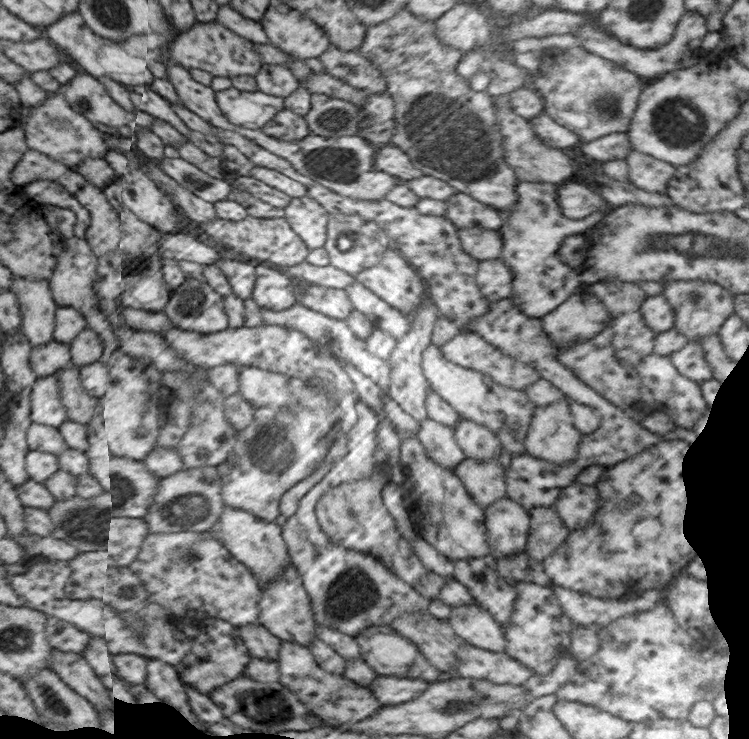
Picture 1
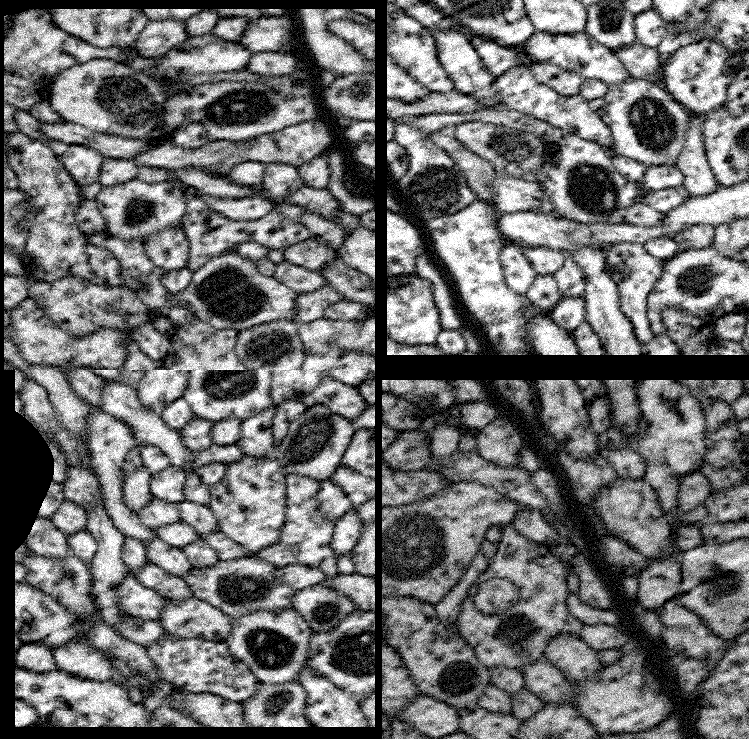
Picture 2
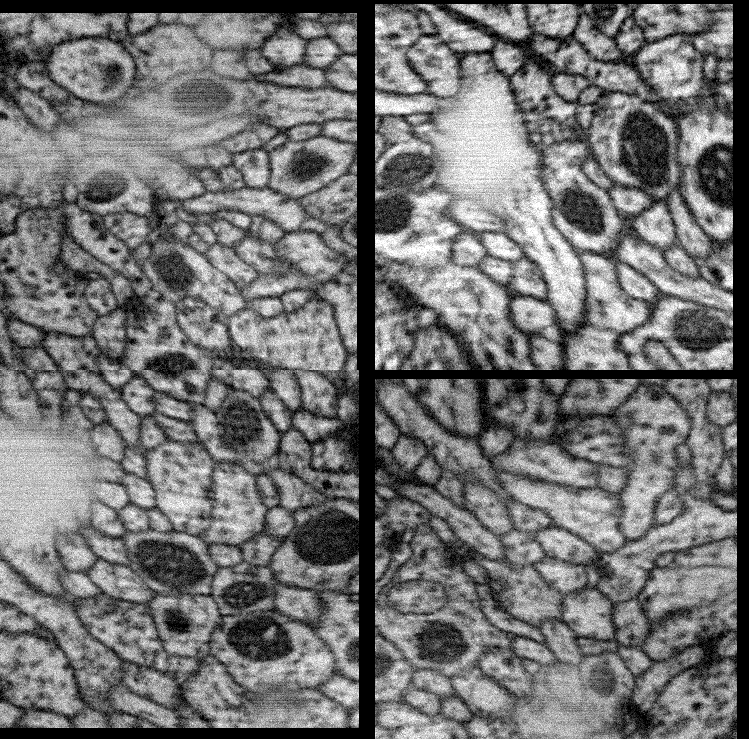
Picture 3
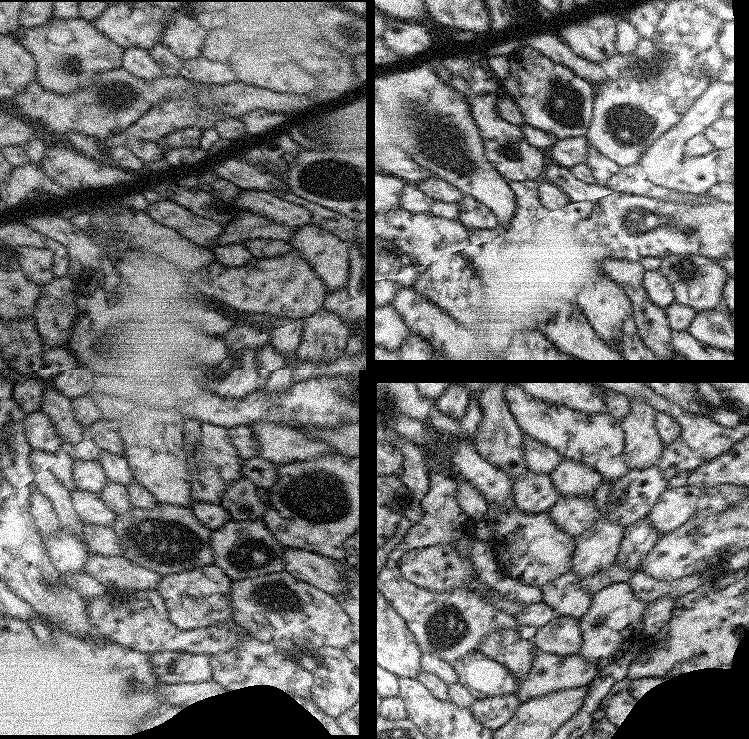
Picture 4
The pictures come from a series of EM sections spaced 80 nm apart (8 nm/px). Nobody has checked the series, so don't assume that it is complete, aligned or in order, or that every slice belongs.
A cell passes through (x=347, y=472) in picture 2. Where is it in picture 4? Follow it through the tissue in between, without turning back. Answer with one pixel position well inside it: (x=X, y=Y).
(x=278, y=444)

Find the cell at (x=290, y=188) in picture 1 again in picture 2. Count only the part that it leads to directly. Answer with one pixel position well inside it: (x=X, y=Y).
(x=400, y=245)

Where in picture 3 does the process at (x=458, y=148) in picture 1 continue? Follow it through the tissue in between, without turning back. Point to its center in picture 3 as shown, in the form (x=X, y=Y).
(x=514, y=193)

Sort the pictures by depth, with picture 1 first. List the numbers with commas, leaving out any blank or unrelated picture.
1, 4, 3, 2

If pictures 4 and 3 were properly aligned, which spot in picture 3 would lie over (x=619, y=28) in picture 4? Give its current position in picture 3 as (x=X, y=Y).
(x=706, y=56)

